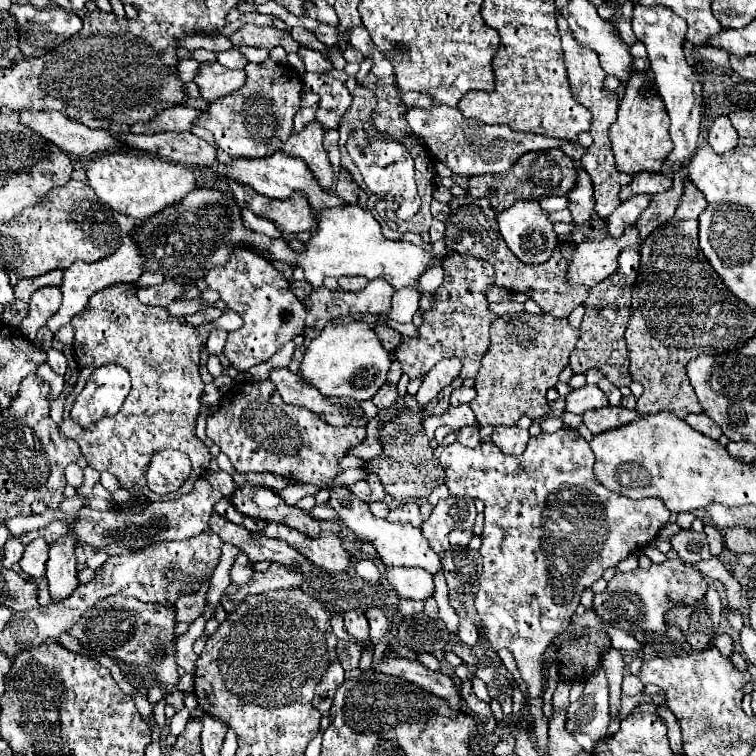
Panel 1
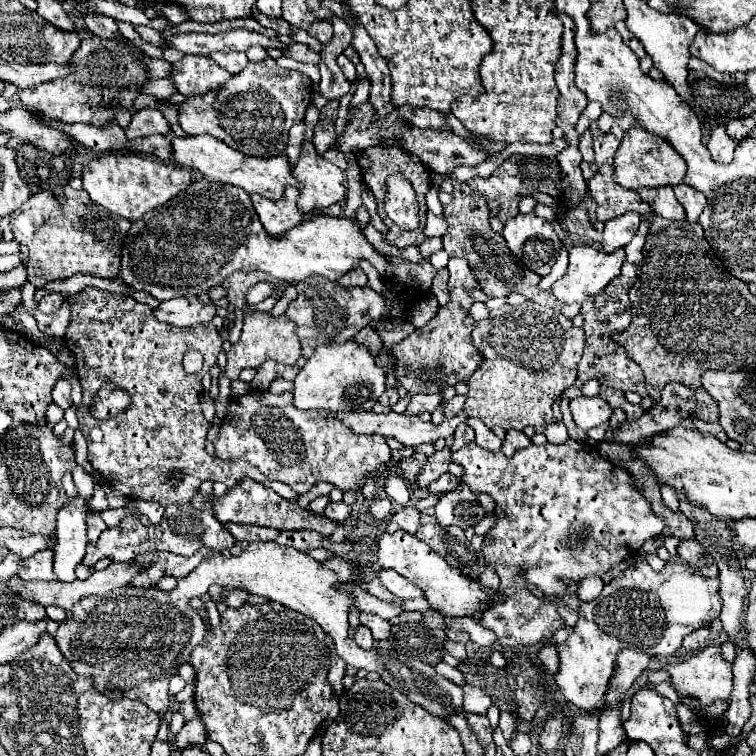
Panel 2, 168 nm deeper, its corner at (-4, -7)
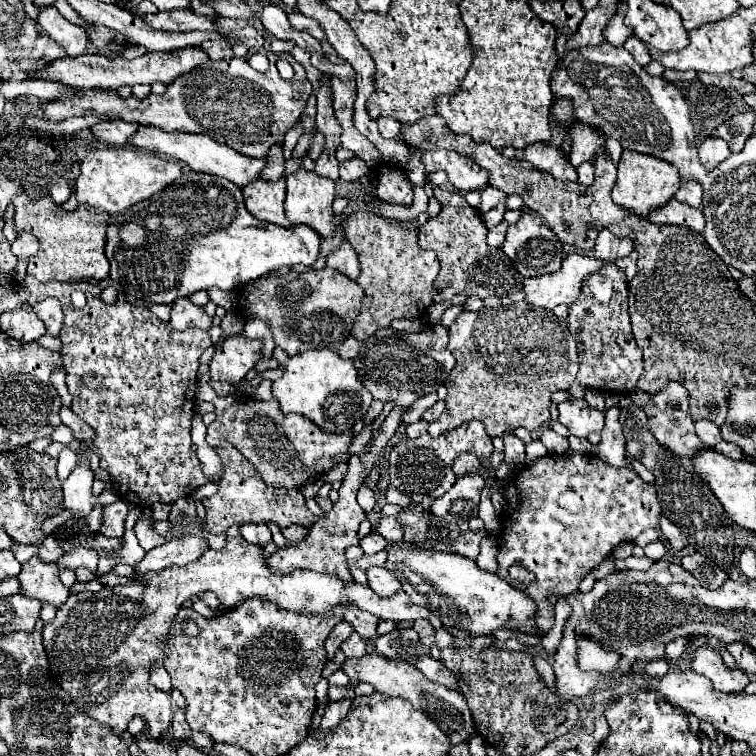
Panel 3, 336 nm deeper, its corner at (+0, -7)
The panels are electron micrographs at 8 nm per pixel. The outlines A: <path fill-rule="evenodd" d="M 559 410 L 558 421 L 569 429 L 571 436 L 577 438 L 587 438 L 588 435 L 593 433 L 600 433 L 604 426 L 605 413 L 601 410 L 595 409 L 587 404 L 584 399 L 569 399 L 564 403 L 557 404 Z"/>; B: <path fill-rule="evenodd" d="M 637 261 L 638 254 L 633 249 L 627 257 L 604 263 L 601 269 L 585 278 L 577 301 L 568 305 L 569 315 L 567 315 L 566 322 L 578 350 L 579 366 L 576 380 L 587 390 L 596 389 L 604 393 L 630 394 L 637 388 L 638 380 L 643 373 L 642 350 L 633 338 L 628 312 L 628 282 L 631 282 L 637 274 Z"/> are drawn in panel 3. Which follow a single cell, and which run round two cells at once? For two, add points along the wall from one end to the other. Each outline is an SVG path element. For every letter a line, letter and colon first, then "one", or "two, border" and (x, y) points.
A: one
B: two, border (614, 261), (622, 271), (628, 281)

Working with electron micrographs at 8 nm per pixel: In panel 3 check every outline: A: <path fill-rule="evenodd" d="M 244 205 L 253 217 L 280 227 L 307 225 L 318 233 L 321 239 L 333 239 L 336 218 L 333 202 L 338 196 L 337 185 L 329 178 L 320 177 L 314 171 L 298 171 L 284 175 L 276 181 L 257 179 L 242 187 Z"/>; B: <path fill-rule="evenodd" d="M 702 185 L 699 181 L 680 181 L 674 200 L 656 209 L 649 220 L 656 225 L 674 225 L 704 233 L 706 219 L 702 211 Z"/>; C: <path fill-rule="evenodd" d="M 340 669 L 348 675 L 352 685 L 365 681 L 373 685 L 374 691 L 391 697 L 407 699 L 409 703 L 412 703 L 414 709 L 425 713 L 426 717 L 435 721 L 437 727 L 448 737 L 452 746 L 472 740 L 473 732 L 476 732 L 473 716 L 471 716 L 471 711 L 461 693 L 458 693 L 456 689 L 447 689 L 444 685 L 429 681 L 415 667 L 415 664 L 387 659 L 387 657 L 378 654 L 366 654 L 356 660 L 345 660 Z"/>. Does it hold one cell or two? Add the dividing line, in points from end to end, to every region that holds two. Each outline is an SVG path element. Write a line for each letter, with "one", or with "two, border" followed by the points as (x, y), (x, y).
A: two, border (285, 175), (283, 210), (286, 218), (292, 224)
B: two, border (674, 200), (676, 199), (701, 208)
C: one

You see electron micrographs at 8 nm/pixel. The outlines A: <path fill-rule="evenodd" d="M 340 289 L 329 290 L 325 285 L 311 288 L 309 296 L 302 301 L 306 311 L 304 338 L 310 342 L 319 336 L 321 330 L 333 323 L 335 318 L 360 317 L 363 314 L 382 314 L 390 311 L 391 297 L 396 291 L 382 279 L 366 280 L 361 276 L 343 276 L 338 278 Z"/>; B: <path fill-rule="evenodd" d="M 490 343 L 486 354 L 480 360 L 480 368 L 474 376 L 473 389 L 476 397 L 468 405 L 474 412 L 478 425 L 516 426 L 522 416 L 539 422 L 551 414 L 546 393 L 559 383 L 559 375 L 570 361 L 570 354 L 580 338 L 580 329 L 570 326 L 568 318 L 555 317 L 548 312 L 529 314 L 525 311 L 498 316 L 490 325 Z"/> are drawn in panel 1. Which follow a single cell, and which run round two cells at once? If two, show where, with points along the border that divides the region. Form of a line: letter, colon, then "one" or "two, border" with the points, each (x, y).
A: two, border (368, 281), (356, 291), (340, 289)
B: one

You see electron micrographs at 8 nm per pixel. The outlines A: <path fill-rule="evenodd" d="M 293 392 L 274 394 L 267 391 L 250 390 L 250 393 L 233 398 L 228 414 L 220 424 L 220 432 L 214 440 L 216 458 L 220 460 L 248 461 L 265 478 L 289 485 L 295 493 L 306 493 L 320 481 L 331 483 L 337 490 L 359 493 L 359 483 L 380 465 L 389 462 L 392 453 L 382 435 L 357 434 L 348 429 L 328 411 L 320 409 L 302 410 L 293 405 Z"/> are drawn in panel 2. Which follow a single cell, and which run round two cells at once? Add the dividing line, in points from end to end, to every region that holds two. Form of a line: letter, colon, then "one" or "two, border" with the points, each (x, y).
A: one

